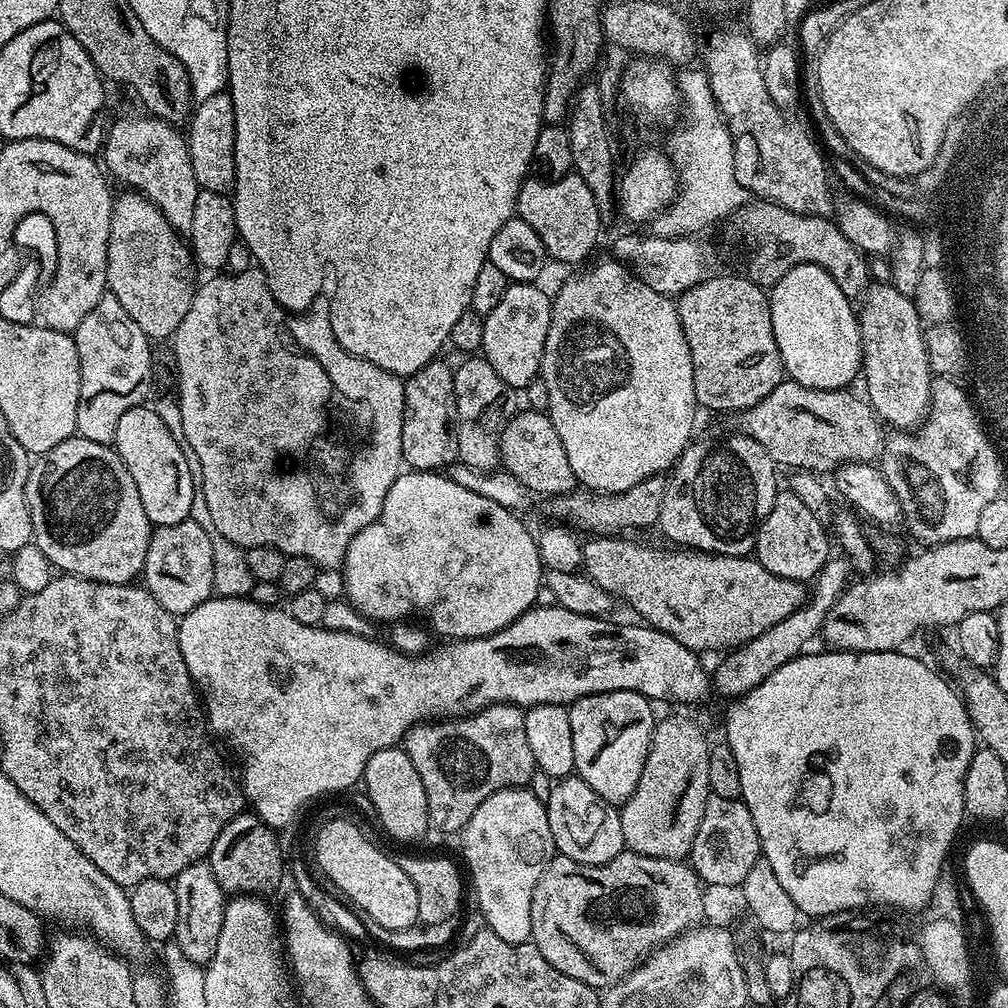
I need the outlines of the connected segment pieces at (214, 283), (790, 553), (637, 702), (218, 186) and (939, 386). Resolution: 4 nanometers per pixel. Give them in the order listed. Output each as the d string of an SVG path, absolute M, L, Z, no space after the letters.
M249 266L245 272L236 272L233 276L220 275L224 274L213 275L216 276L213 280L205 284L203 281L197 287L190 310L186 310L186 318L182 318L178 330L170 337L172 356L176 359L175 399L180 405L182 430L202 462L202 490L199 495L204 497L204 508L208 511L212 528L218 530L222 538L230 538L230 542L245 550L270 546L286 558L308 558L320 570L339 569L350 542L354 542L354 534L378 518L382 502L386 494L390 494L390 486L394 486L405 467L402 454L404 380L374 366L374 362L366 362L366 358L358 358L346 351L338 342L327 315L312 316L285 310L274 298L259 268Z
M777 491L770 514L766 514L756 531L754 558L763 568L770 570L770 574L778 574L778 578L811 582L830 559L830 536L824 531L825 525L820 524L814 514L810 514L810 509L793 492Z
M618 690L617 692L603 692L576 700L568 708L570 718L570 734L574 734L574 766L575 775L594 790L608 804L622 806L634 794L634 786L638 786L638 778L642 778L642 766L646 766L646 754L650 750L652 733L656 731L658 716L652 713L653 701L647 696Z
M227 91L214 94L214 98L199 101L193 107L186 124L186 139L190 150L190 166L194 166L194 178L206 192L231 193L236 187L234 166L234 102Z
M936 378L932 381L932 404L924 423L915 430L906 430L906 438L916 440L908 444L916 444L916 452L910 460L887 460L881 455L878 467L884 473L890 490L900 503L903 523L908 523L908 532L920 543L920 546L945 544L955 540L971 540L978 530L978 518L986 502L1001 495L1004 484L1004 468L1000 465L1002 456L997 451L997 445L982 419L973 397L956 385L952 378Z

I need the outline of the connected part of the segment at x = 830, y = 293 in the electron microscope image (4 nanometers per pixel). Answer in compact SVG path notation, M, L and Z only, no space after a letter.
M813 264L794 266L772 285L770 299L774 342L778 342L787 379L814 390L838 392L861 375L864 350L858 312L826 270Z

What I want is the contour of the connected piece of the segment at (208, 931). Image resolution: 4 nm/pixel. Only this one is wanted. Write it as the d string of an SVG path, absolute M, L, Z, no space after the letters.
M207 862L191 864L174 878L178 902L178 920L174 942L190 958L190 962L207 966L214 958L214 946L218 946L218 934L222 930L222 918L226 893L224 887L214 878L212 865Z

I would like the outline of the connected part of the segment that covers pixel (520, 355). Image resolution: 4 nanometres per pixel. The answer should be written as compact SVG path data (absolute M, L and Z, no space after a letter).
M512 282L509 283L502 302L489 316L484 317L484 329L482 330L482 342L484 347L482 355L484 359L498 370L498 378L506 382L514 389L524 390L532 380L537 379L540 374L540 363L546 346L546 334L550 330L550 318L552 317L553 297L548 296L540 289L541 285L536 282Z

